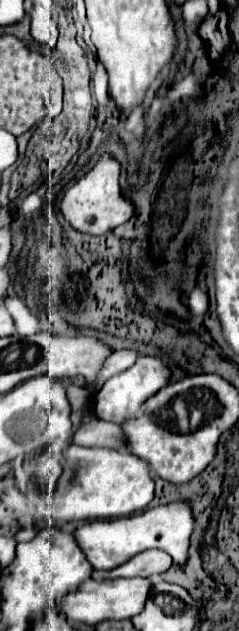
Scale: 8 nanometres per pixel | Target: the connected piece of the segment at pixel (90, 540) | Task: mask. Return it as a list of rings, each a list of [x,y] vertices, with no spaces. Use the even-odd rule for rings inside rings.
[[[171,502],[171,504],[157,506],[157,508],[145,510],[141,514],[127,516],[127,518],[91,520],[91,522],[79,526],[73,532],[73,538],[75,538],[77,546],[81,548],[81,552],[85,554],[87,562],[95,570],[111,570],[113,566],[121,566],[135,554],[147,549],[163,550],[173,558],[174,562],[183,564],[187,560],[191,532],[193,532],[193,514],[189,510],[189,504]]]

